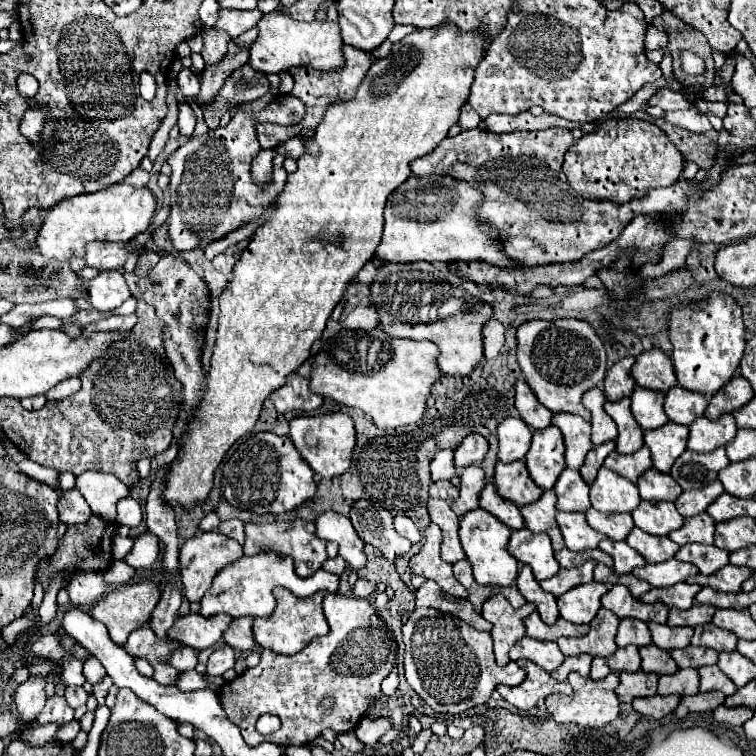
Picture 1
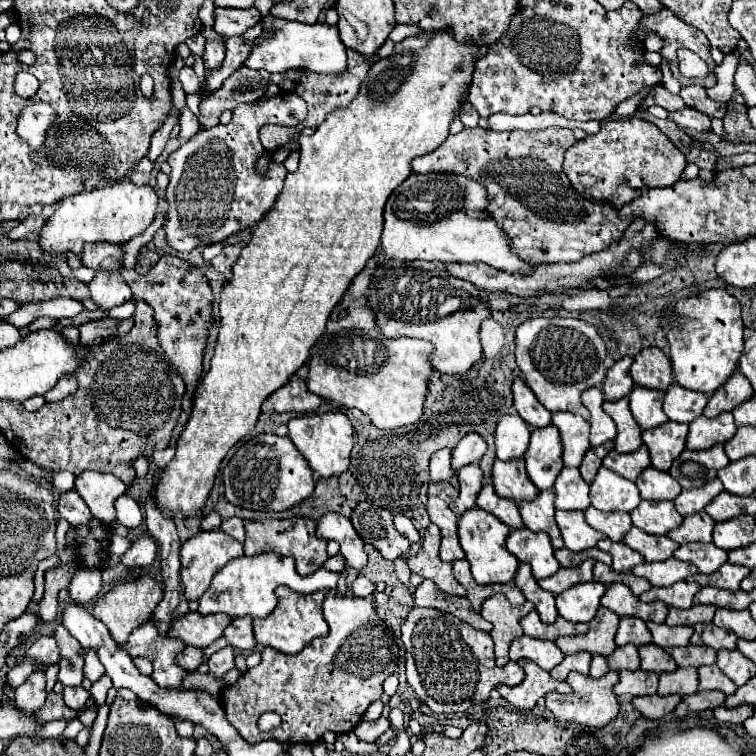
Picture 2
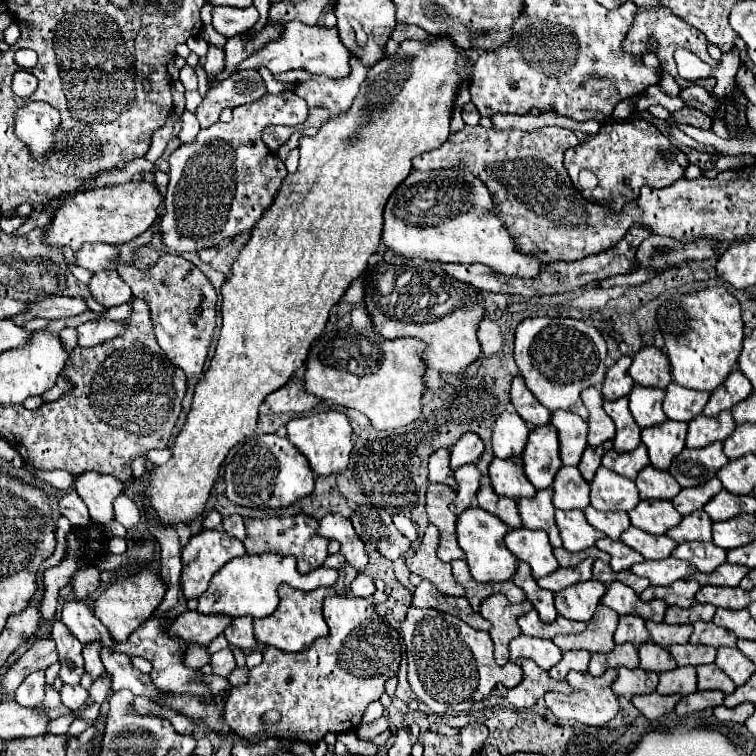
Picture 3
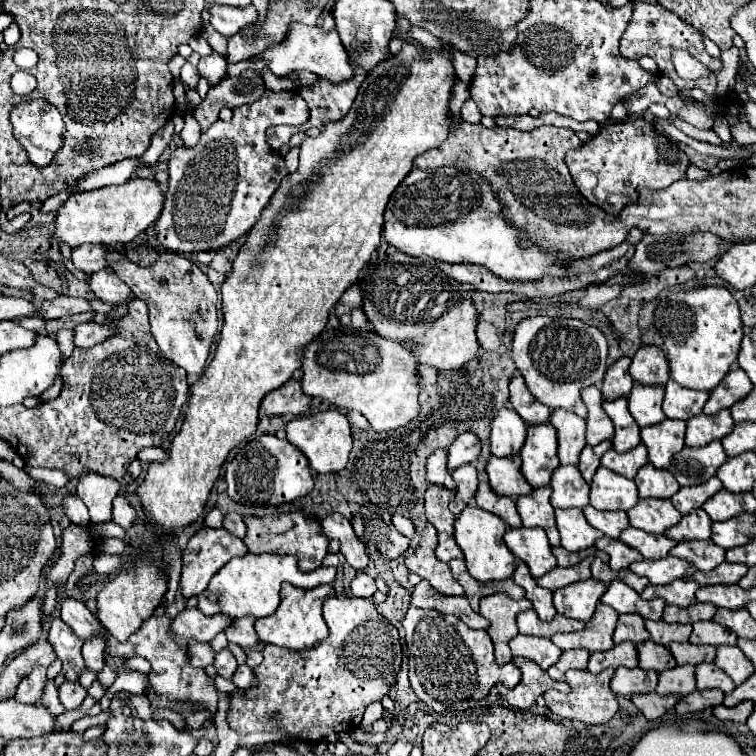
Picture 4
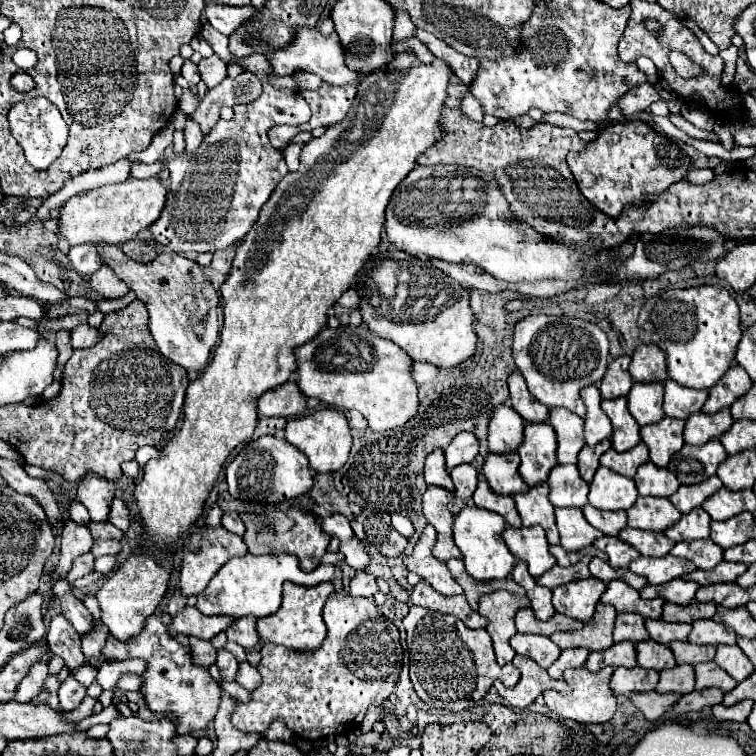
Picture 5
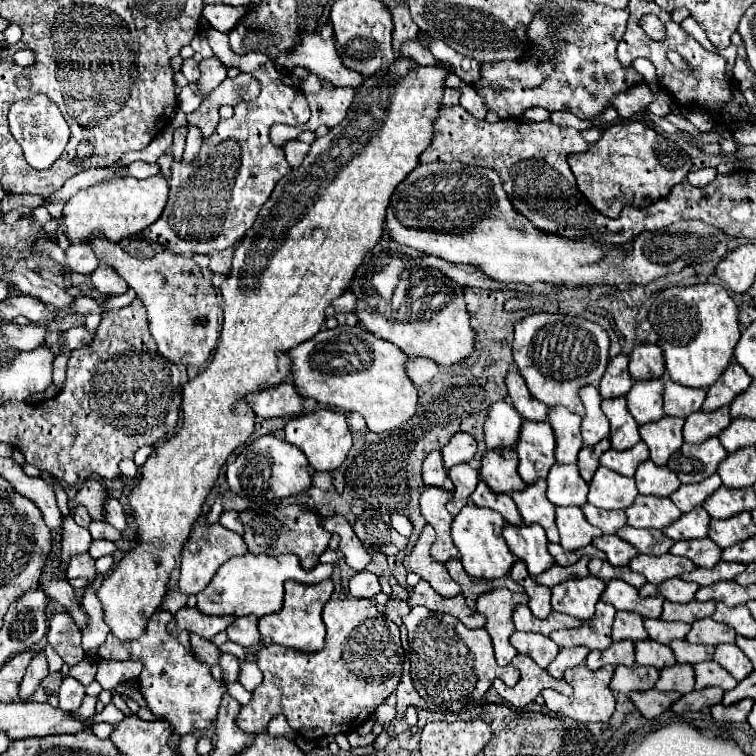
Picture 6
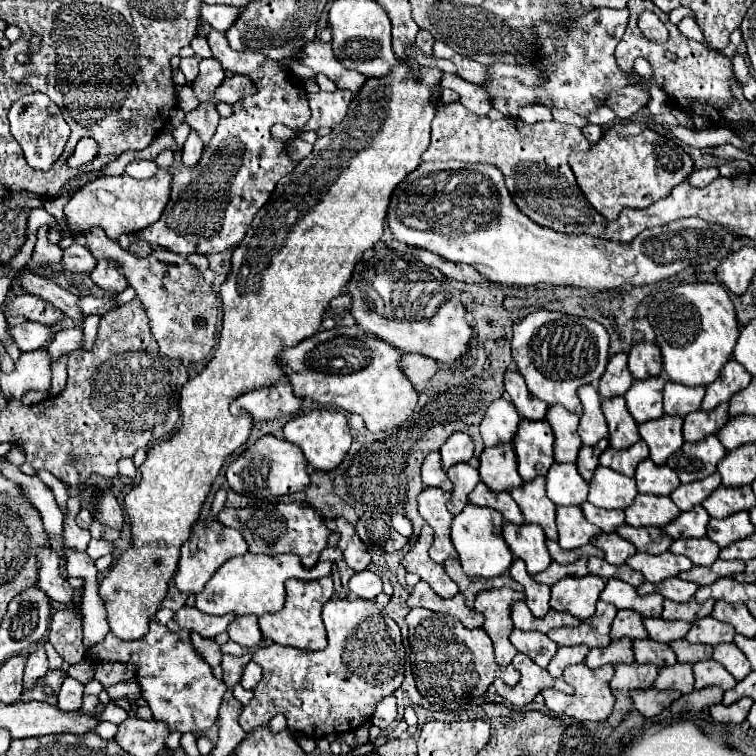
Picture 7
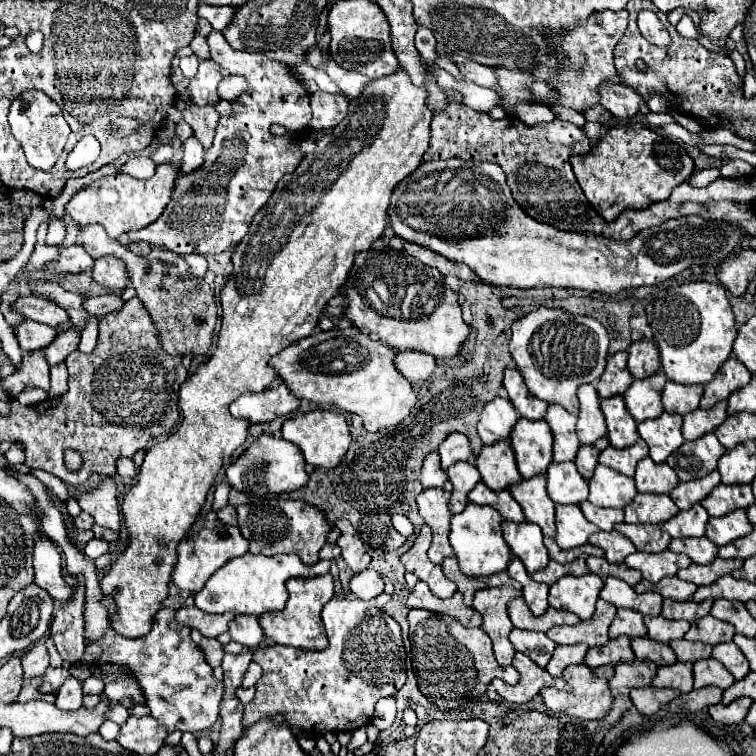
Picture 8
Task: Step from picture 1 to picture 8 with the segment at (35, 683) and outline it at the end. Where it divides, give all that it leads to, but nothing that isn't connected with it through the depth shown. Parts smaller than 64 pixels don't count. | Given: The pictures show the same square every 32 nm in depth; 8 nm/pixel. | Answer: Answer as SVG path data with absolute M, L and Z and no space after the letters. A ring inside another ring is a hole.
M36 642L24 656L22 656L22 666L24 666L24 680L30 680L34 676L42 676L48 668L48 652L44 642Z

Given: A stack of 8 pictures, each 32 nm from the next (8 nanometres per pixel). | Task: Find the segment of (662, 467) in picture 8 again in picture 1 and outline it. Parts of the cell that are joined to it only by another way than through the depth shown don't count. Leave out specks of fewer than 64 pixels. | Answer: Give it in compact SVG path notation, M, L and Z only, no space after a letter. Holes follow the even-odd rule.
M654 468L646 470L638 478L638 488L642 500L650 500L650 502L662 502L662 500L674 502L682 494L682 488L674 482L670 474L662 474Z

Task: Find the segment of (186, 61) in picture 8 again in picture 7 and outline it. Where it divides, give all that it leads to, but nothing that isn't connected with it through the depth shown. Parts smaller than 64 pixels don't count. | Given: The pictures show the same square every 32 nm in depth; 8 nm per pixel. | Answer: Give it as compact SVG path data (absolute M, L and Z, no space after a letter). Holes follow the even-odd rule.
M194 56L192 58L182 58L180 70L184 72L184 76L186 76L188 82L194 82L196 76L198 76L198 60Z

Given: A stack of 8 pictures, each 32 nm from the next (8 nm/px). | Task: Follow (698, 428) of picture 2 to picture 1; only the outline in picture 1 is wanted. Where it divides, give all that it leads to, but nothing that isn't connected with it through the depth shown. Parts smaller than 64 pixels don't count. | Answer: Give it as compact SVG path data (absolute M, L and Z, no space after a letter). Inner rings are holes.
M724 414L718 420L708 418L696 418L694 424L690 424L690 438L688 438L688 450L706 454L720 446L726 446L734 440L738 428L732 414Z

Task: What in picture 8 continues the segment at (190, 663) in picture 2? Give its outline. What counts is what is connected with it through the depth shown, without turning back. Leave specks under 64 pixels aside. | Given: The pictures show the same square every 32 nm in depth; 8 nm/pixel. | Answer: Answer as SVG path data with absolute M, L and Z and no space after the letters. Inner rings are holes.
M192 630L192 640L194 644L202 650L206 662L214 668L214 666L220 666L220 650L222 650L222 644L218 640L212 640L212 638L202 638L202 634L198 634L196 630Z

